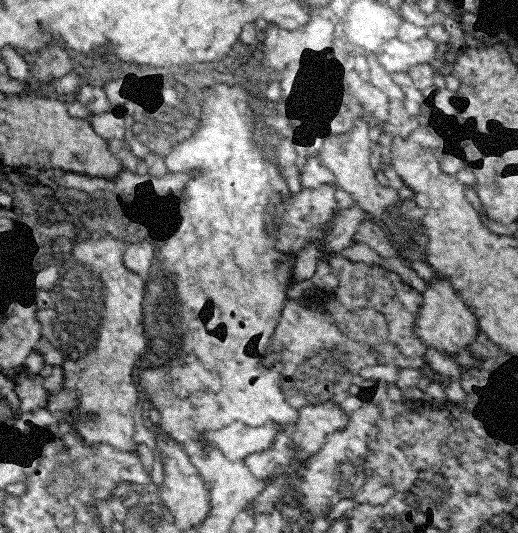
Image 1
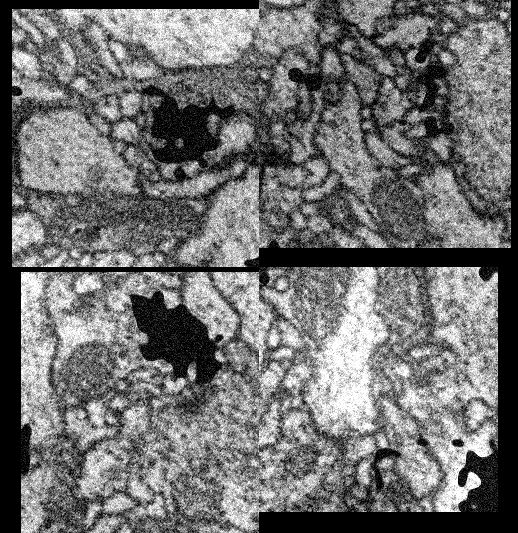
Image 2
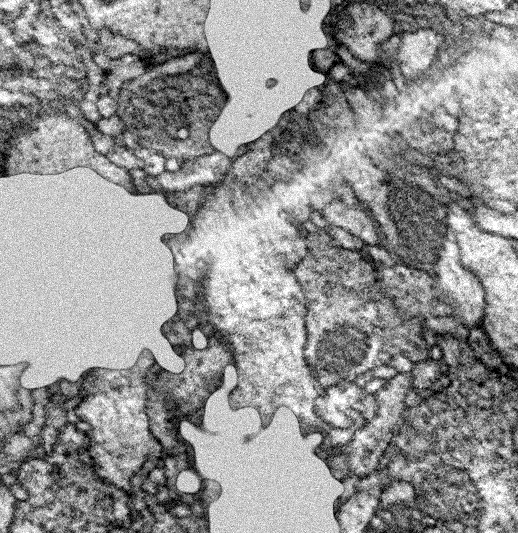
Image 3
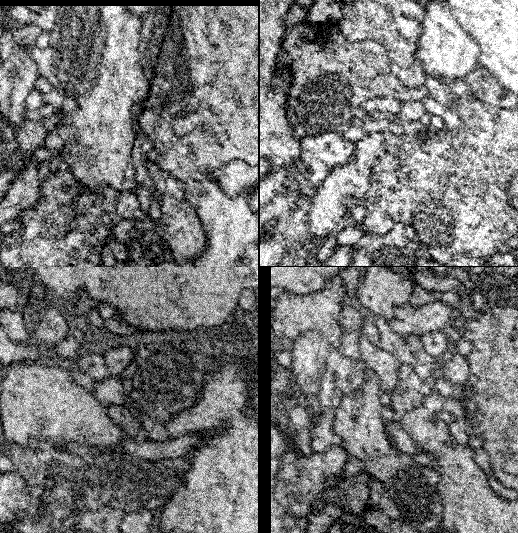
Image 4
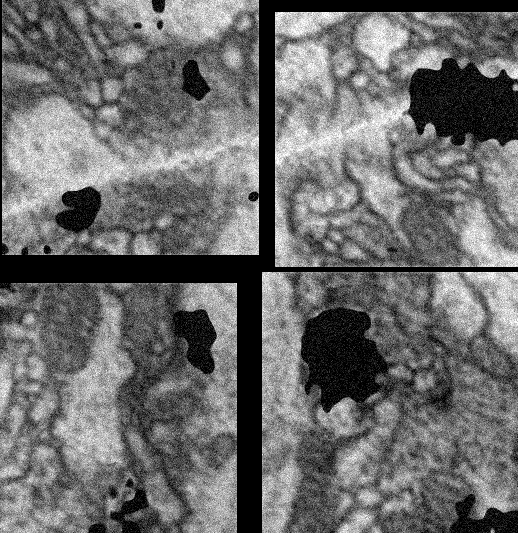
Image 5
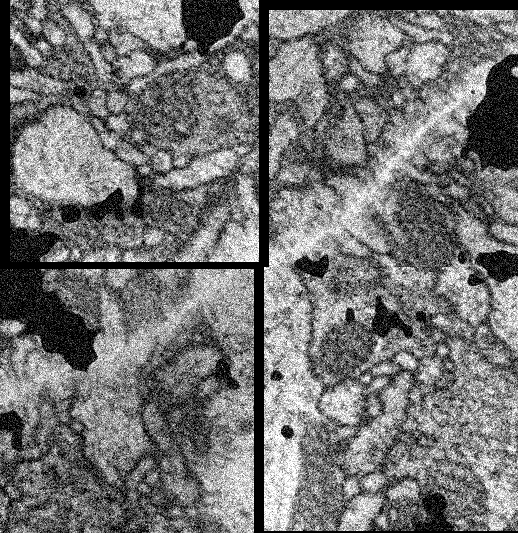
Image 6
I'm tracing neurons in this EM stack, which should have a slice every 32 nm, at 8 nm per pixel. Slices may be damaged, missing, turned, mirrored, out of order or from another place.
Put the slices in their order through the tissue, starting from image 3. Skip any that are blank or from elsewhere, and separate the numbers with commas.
3, 6, 5, 2, 4, 1

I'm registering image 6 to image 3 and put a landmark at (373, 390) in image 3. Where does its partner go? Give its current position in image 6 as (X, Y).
(378, 386)

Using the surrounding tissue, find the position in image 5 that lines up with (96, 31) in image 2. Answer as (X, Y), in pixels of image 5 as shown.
(78, 15)

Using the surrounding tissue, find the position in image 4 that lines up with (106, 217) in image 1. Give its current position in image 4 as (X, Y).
(105, 484)

